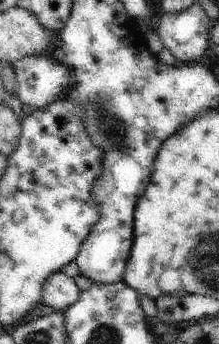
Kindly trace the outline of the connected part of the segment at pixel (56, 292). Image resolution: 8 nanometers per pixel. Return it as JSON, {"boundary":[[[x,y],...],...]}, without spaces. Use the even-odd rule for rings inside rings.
{"boundary":[[[62,270],[50,274],[41,288],[40,303],[49,305],[56,312],[71,306],[79,298],[81,292],[74,278],[64,274]]]}

